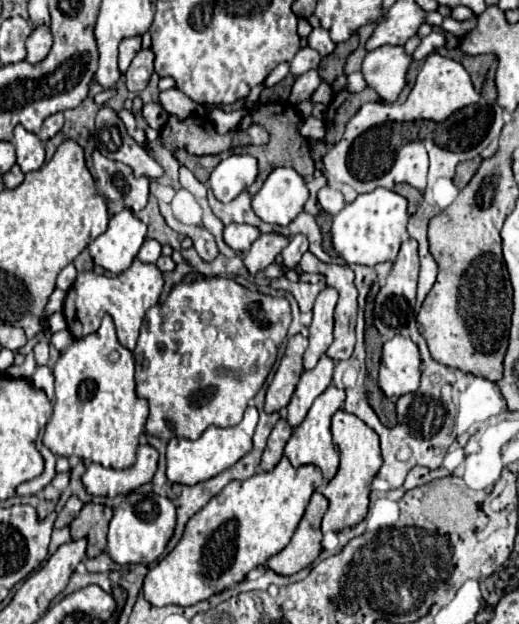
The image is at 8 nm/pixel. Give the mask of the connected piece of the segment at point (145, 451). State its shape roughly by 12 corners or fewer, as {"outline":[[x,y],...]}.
{"outline":[[139,445],[127,469],[89,463],[85,491],[117,497],[149,483],[157,471],[157,451]]}

